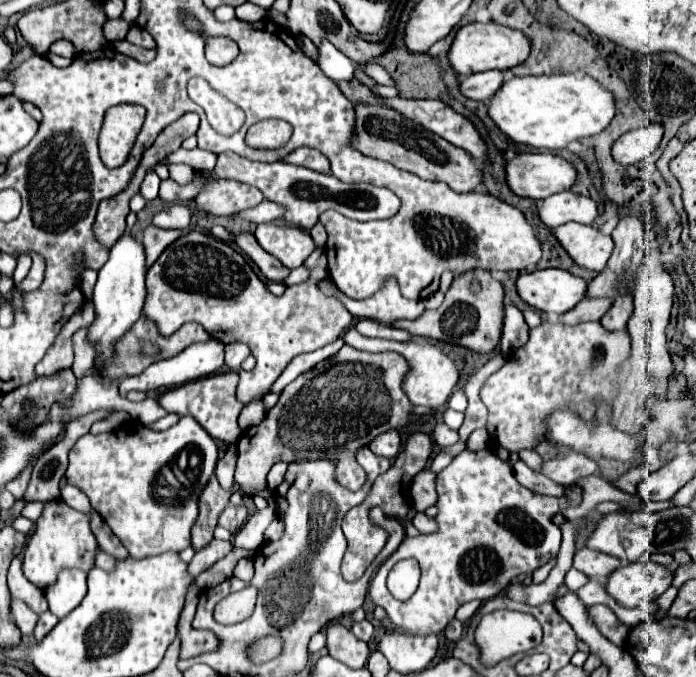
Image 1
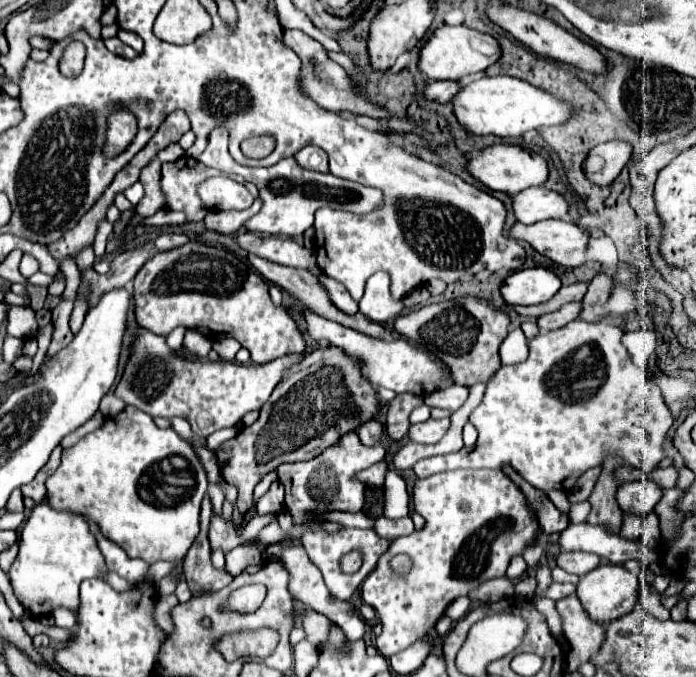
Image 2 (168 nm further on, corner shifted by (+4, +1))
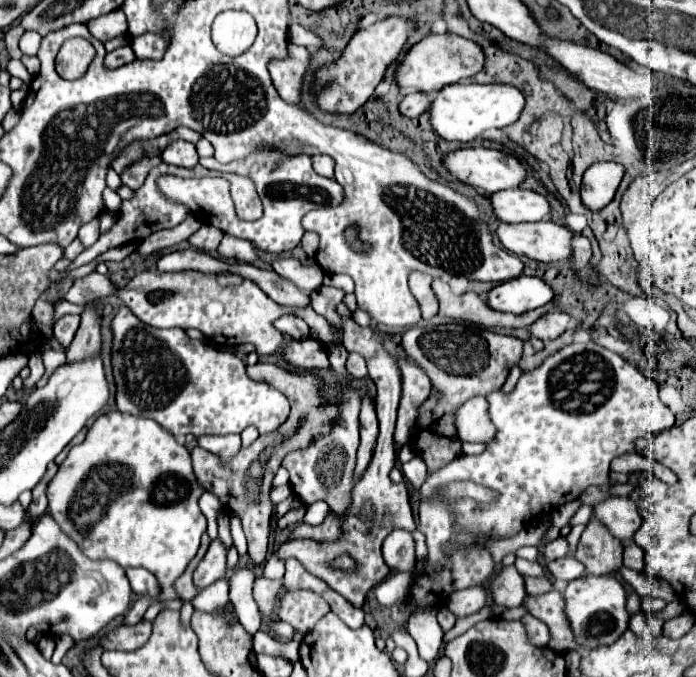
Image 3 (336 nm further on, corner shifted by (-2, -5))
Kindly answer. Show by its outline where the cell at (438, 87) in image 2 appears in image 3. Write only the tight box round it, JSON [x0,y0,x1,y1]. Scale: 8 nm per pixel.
[400,91,432,117]

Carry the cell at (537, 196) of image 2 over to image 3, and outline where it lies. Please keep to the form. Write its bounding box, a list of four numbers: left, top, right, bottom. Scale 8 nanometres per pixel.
[490,189,550,223]

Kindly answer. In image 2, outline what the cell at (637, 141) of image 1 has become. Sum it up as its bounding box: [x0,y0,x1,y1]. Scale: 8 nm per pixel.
[584,141,632,187]

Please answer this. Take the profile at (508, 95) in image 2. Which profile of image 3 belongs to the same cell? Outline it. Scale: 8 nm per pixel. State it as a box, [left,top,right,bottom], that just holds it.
[430,81,524,141]

